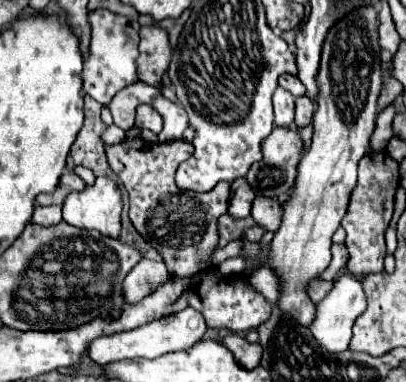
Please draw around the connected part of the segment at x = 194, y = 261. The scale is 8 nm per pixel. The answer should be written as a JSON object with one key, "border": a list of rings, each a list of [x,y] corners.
{"border":[[[124,139],[118,145],[106,147],[106,157],[110,169],[118,175],[118,179],[124,183],[128,197],[130,197],[130,221],[136,227],[136,231],[144,237],[146,243],[150,243],[164,259],[168,271],[172,275],[194,275],[200,271],[204,263],[212,263],[212,255],[218,247],[218,217],[226,213],[228,209],[228,197],[230,197],[230,183],[220,181],[210,193],[196,193],[196,191],[180,191],[176,187],[176,169],[182,161],[186,161],[194,151],[194,145],[178,139],[178,141],[166,141],[166,143],[148,143],[144,139]]]}

